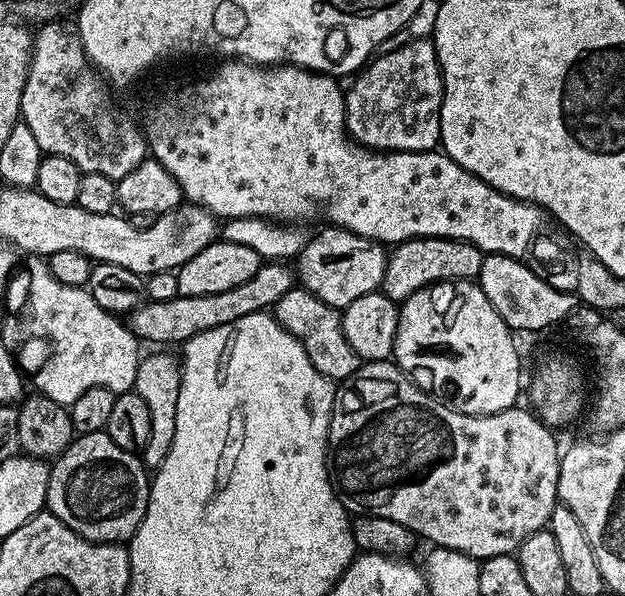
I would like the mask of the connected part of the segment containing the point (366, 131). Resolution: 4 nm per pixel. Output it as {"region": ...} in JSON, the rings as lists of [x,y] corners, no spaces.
{"region":[[[410,39],[403,46],[382,51],[356,73],[355,79],[345,92],[345,128],[358,144],[379,152],[432,152],[438,147],[445,82],[432,39]]]}

